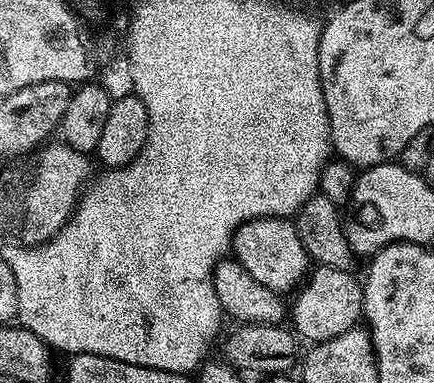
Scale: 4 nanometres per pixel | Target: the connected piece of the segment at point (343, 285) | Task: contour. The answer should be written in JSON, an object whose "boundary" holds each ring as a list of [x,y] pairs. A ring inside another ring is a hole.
{"boundary":[[[317,265],[308,274],[307,280],[296,290],[291,301],[292,328],[309,343],[335,339],[335,335],[343,335],[343,331],[358,328],[363,317],[363,295],[365,290],[362,282],[353,278],[348,269],[336,269],[326,265]]]}

